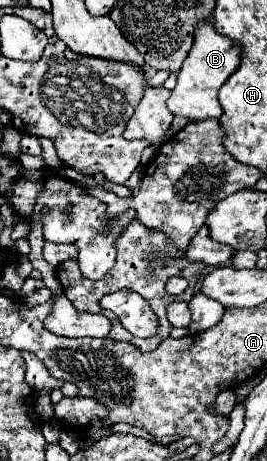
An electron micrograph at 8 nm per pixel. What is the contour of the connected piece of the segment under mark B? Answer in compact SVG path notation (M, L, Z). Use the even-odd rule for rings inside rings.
M205 22L203 26L199 26L199 30L195 30L193 50L189 52L189 56L185 58L185 62L177 74L177 86L173 88L173 92L167 100L167 108L173 114L185 116L191 122L221 118L223 108L217 100L217 92L223 86L223 82L237 70L239 50L241 48L233 40L217 34L211 22Z

